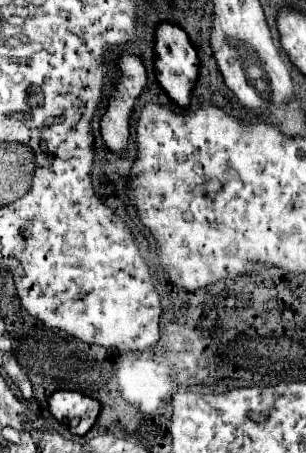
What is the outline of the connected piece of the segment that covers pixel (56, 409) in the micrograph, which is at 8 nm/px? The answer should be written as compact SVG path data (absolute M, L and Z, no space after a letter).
M62 390L48 398L48 410L58 422L66 424L70 434L84 436L98 418L100 402L86 394Z

